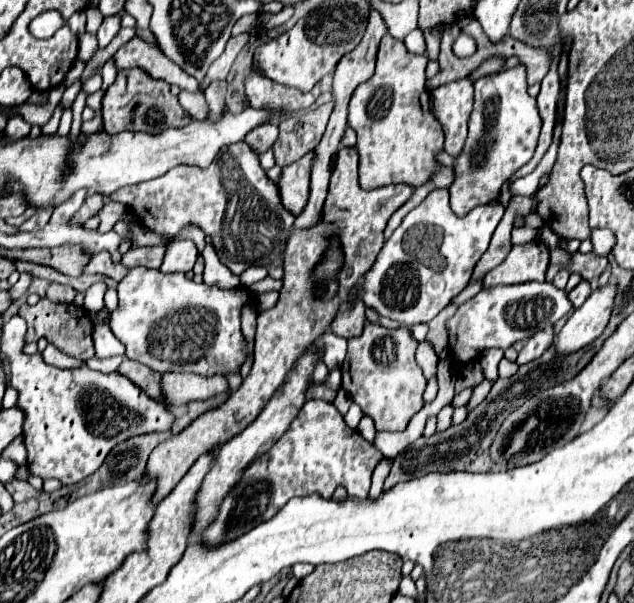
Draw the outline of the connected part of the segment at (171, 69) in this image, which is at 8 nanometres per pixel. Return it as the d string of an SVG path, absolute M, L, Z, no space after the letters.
M134 36L128 44L124 44L116 54L116 66L120 68L132 68L140 66L146 72L150 72L154 78L162 78L168 84L176 84L178 88L184 88L188 92L202 92L200 82L192 76L188 76L180 66L176 66L168 56L164 56L158 48L150 46L142 38Z

